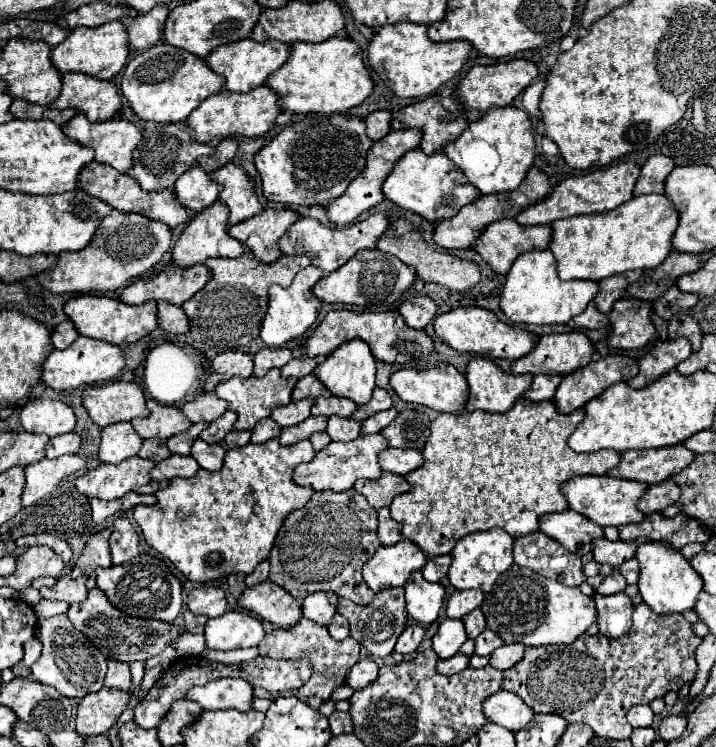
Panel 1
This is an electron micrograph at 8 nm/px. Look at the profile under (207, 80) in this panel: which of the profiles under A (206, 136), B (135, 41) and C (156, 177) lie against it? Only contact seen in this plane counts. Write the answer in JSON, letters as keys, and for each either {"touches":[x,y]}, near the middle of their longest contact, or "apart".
{"A":{"touches":[202,102]},"B":{"touches":[151,46]},"C":{"touches":[168,123]}}

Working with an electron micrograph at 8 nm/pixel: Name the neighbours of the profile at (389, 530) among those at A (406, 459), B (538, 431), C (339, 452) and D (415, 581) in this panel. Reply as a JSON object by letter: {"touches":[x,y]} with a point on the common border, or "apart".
{"A":"apart","B":{"touches":[396,521]},"C":"apart","D":"apart"}

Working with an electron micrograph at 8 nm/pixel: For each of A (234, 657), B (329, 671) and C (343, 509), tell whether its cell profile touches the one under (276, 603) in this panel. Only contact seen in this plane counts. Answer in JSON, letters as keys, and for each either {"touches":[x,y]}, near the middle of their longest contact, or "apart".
{"A":"apart","B":{"touches":[290,626]},"C":{"touches":[285,590]}}

